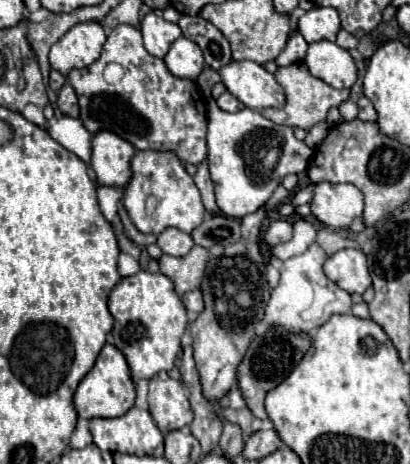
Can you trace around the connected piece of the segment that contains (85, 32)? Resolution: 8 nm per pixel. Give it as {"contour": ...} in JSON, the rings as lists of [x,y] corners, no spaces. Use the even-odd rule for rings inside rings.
{"contour":[[[81,22],[51,48],[49,62],[61,74],[93,64],[105,44],[105,30],[99,22]]]}

